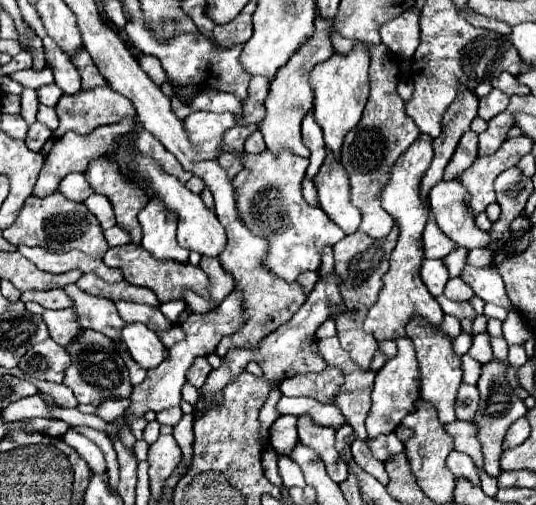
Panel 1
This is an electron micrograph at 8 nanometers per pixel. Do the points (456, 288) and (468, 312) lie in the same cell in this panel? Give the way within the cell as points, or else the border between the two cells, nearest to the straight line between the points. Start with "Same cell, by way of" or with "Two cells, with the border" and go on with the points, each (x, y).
Two cells, with the border (443, 295), (446, 296), (446, 298), (449, 298), (453, 301), (470, 301)

